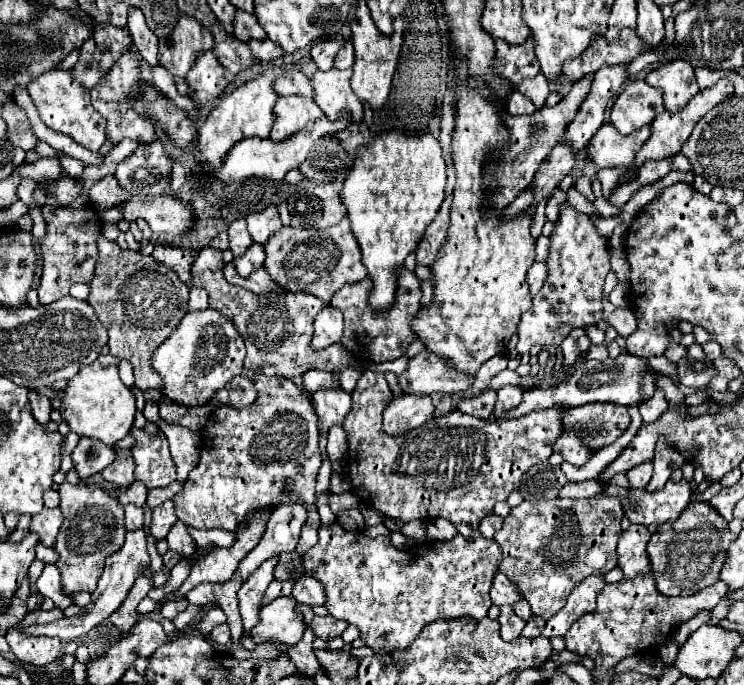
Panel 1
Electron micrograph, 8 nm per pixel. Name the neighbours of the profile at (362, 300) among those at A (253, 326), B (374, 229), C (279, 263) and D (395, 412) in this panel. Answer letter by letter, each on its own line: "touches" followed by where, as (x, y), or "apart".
A: touches (347, 350)
B: touches (372, 290)
C: touches (345, 285)
D: apart

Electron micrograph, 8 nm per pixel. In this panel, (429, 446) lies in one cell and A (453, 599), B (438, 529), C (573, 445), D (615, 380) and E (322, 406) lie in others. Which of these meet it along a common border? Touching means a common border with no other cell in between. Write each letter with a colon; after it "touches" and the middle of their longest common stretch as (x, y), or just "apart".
A: touches (469, 535)
B: touches (446, 519)
C: touches (556, 440)
D: touches (535, 411)
E: touches (350, 408)

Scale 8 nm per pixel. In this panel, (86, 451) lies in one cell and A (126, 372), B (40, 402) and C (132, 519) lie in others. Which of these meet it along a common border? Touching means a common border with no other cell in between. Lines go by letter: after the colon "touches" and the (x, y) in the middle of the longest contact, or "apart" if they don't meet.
A: apart
B: apart
C: apart

